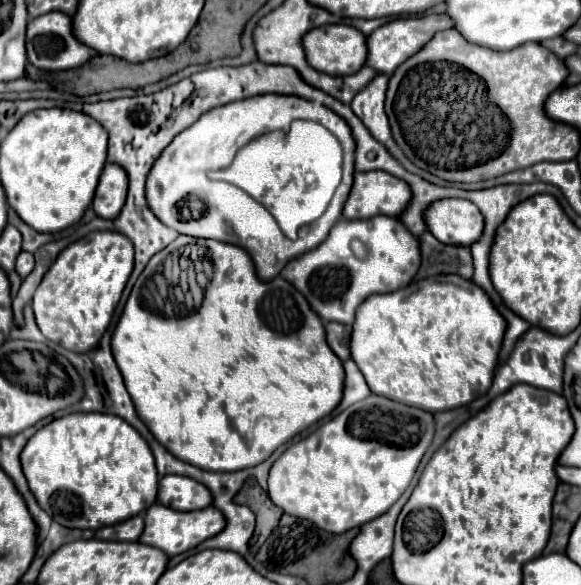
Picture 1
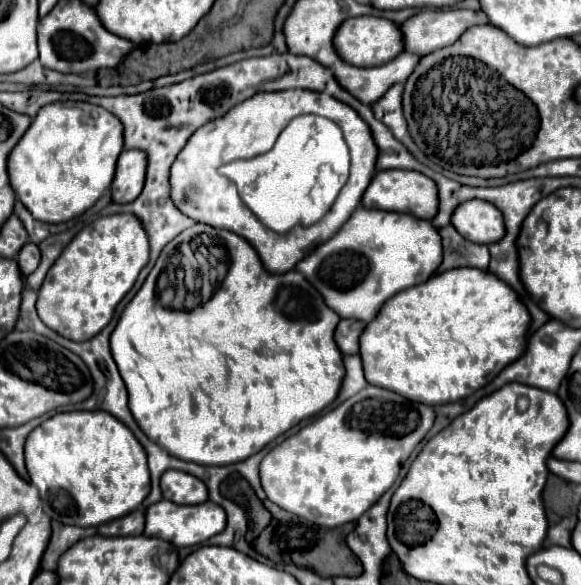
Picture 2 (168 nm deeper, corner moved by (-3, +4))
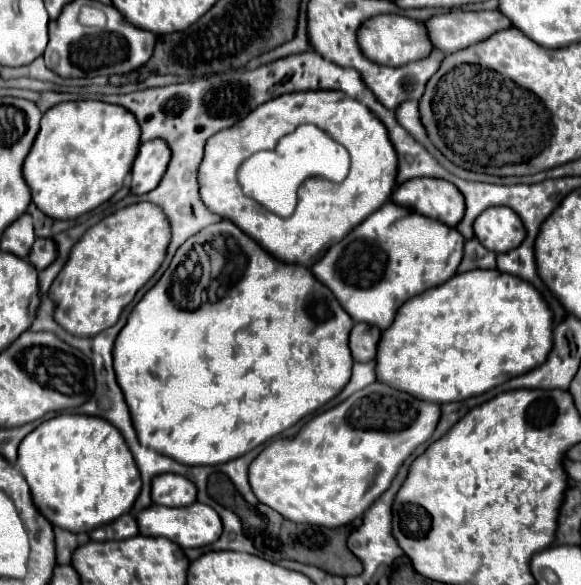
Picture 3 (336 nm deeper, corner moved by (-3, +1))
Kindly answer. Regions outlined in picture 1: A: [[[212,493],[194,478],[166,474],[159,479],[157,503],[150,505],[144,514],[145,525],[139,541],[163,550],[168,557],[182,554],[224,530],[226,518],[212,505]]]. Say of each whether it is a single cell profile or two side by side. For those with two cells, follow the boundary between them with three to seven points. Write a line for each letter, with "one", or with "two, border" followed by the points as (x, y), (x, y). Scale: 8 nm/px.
A: two, border (157, 503), (182, 511), (192, 511), (211, 505)

